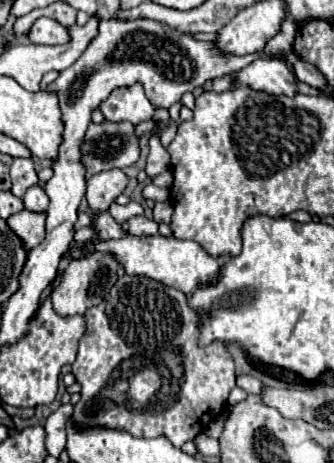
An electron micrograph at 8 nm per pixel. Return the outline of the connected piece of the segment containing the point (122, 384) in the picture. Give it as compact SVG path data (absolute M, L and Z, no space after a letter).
M122 275L108 297L110 301L90 307L84 313L86 331L72 363L72 373L80 385L80 401L74 405L70 421L78 429L108 427L128 431L134 437L164 435L174 447L182 447L224 411L228 393L236 385L234 361L224 343L198 347L198 317L188 307L182 291L148 277Z

